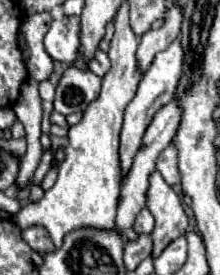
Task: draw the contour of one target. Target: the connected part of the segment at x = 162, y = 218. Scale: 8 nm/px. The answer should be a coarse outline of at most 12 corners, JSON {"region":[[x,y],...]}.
{"region":[[153,172],[147,208],[155,218],[151,256],[185,234],[181,198]]}

